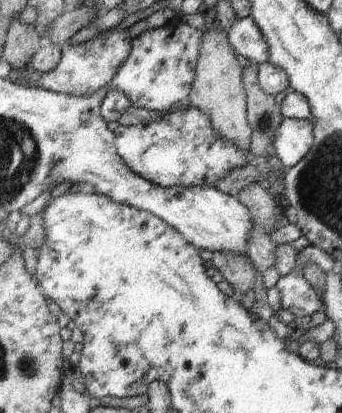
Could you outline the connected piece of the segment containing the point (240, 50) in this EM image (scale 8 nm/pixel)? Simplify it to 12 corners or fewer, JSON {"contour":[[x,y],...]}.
{"contour":[[250,17],[225,37],[242,62],[268,61],[267,43]]}

